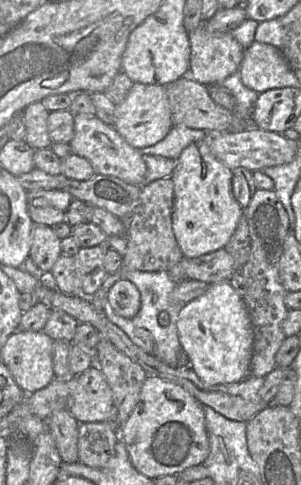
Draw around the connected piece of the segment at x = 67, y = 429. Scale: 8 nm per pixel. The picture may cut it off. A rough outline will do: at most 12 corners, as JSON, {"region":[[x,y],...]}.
{"region":[[67,409],[44,421],[62,462],[79,462],[79,422]]}

